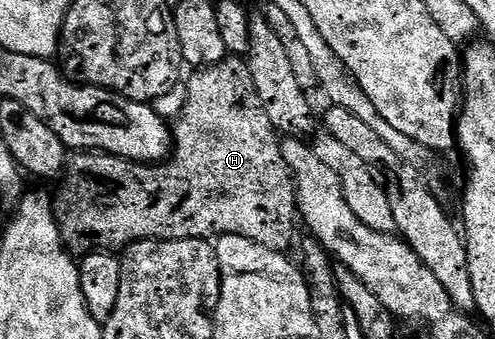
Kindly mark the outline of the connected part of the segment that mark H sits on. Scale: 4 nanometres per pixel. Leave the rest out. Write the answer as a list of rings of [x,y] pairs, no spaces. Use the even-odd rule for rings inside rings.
[[[227,56],[225,61],[216,63],[215,65],[207,65],[199,68],[198,73],[190,81],[190,94],[186,97],[186,106],[182,109],[182,114],[178,117],[178,122],[173,122],[172,125],[172,156],[165,163],[147,163],[144,161],[129,161],[123,157],[114,157],[110,153],[99,153],[97,151],[78,151],[67,160],[66,168],[61,174],[60,182],[62,186],[58,189],[58,194],[53,194],[52,200],[54,202],[54,217],[58,221],[58,230],[62,236],[62,241],[65,243],[67,249],[74,255],[85,255],[88,253],[97,253],[99,251],[122,251],[134,244],[135,241],[183,241],[184,239],[217,239],[226,237],[228,235],[240,235],[244,239],[252,239],[252,243],[260,243],[264,247],[268,247],[272,251],[281,253],[283,255],[289,254],[291,251],[290,244],[294,241],[294,224],[297,226],[300,221],[300,214],[298,212],[298,195],[294,187],[294,174],[290,172],[288,163],[282,154],[282,141],[279,134],[272,127],[272,119],[268,119],[268,111],[264,111],[264,103],[260,103],[260,91],[256,91],[256,83],[252,83],[252,71],[249,64],[241,56]]]

